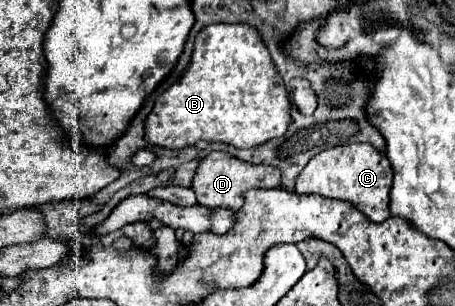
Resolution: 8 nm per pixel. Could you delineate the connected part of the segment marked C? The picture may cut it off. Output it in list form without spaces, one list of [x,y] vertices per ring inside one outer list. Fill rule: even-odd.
[[[343,144],[319,152],[303,168],[295,182],[297,194],[319,194],[325,198],[339,198],[351,202],[369,220],[383,222],[389,214],[389,190],[393,170],[383,152],[377,152],[371,144]]]

